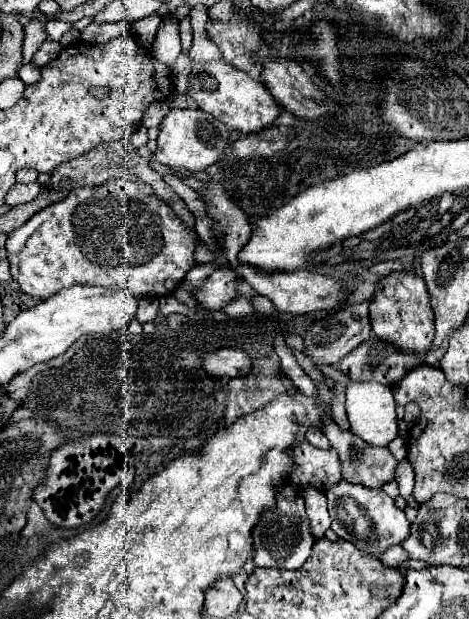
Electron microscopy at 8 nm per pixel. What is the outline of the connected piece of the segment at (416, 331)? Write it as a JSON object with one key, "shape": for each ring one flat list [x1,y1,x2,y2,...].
{"shape":[[393,271,377,283,377,291,369,303,369,319,375,335,385,341,395,341,395,347,401,351,423,353,435,337,425,281,413,271]]}

